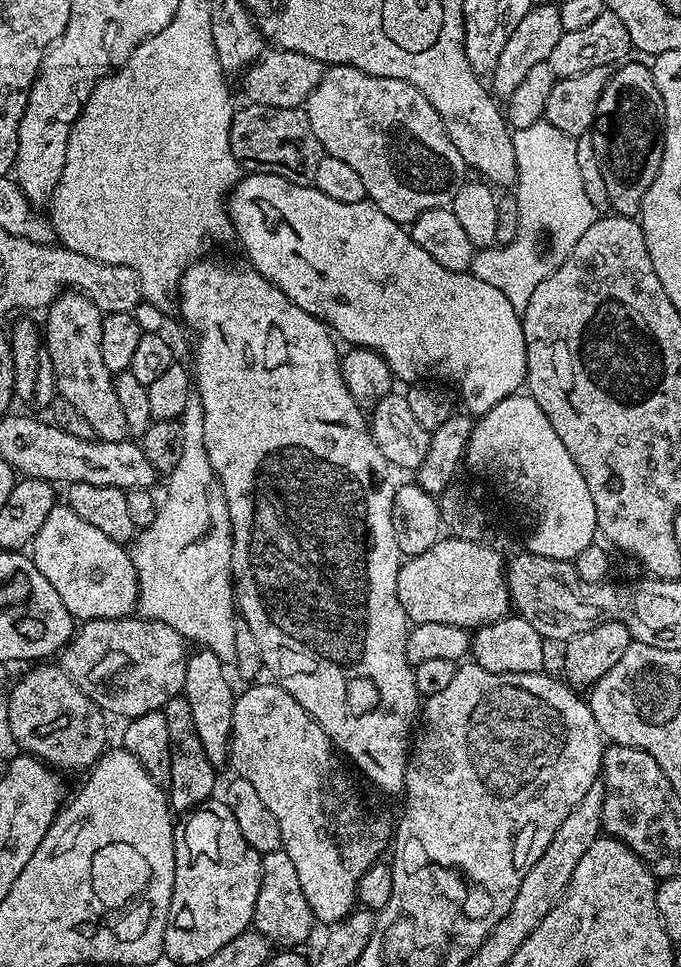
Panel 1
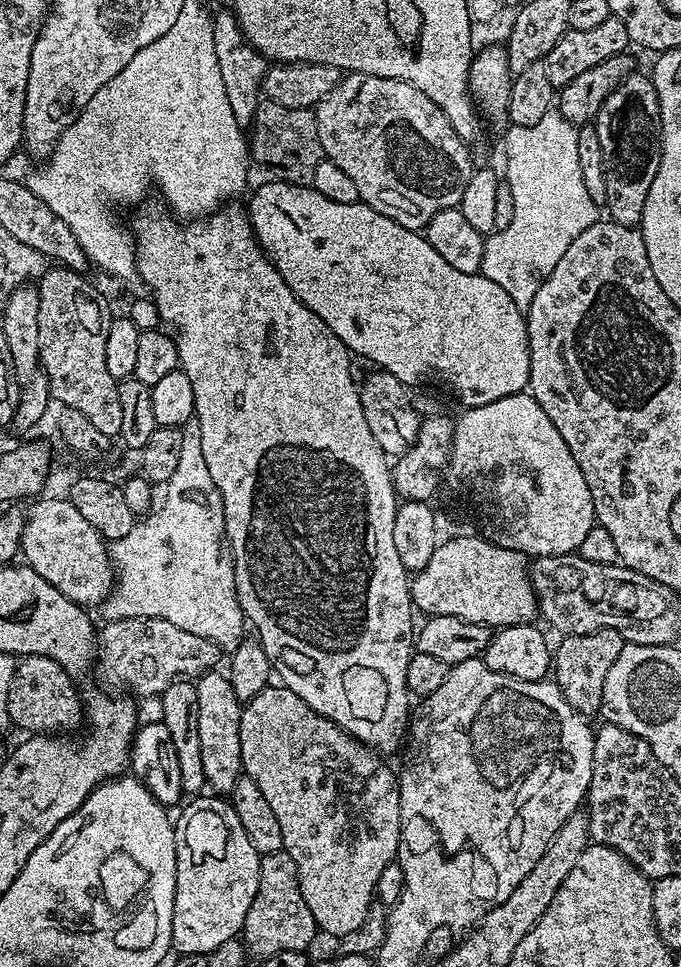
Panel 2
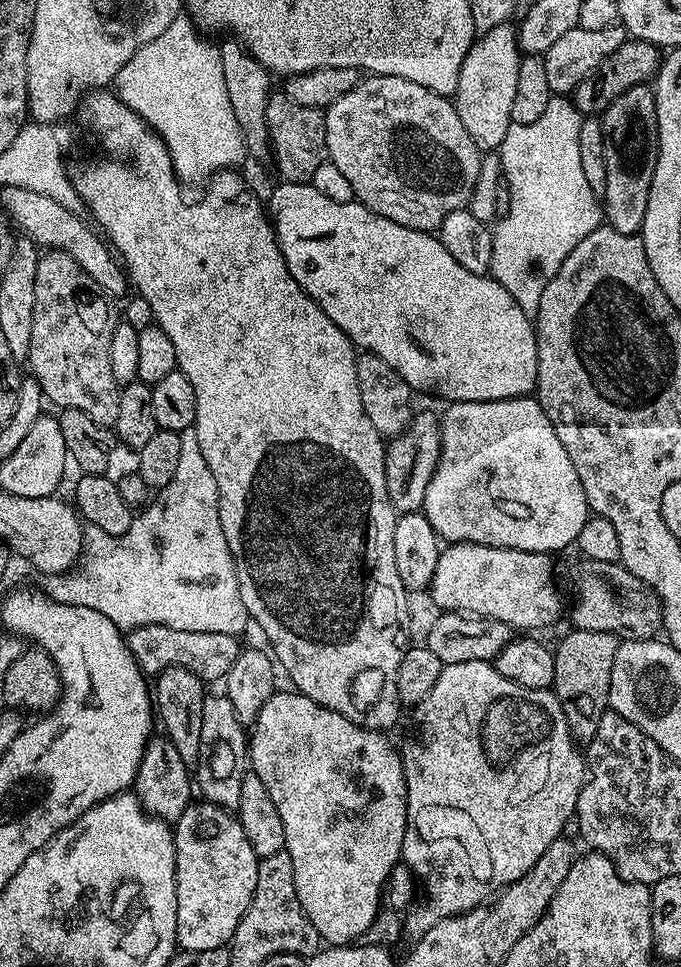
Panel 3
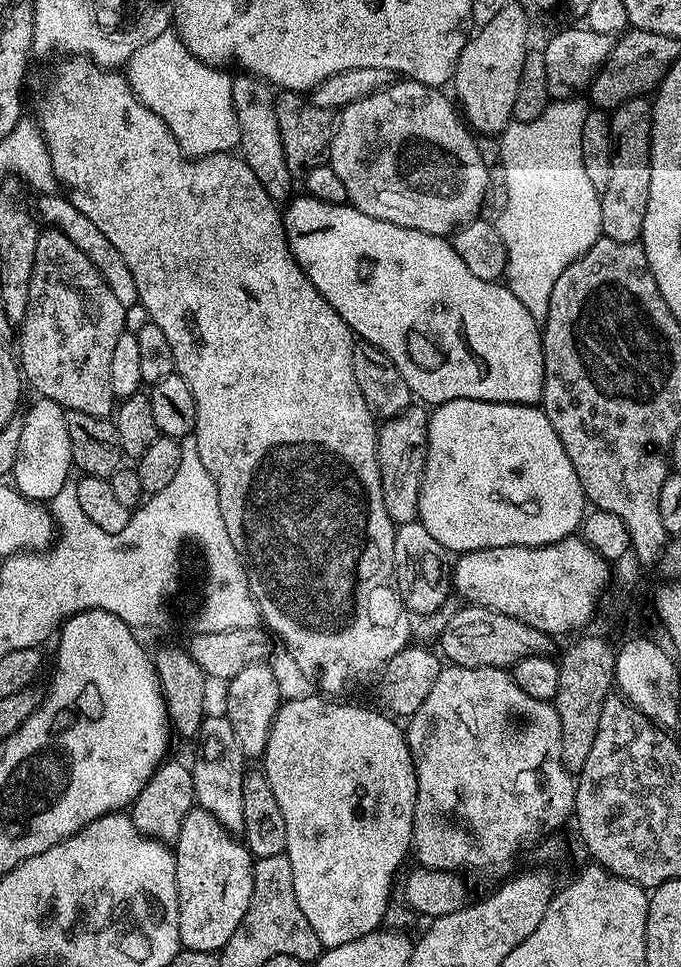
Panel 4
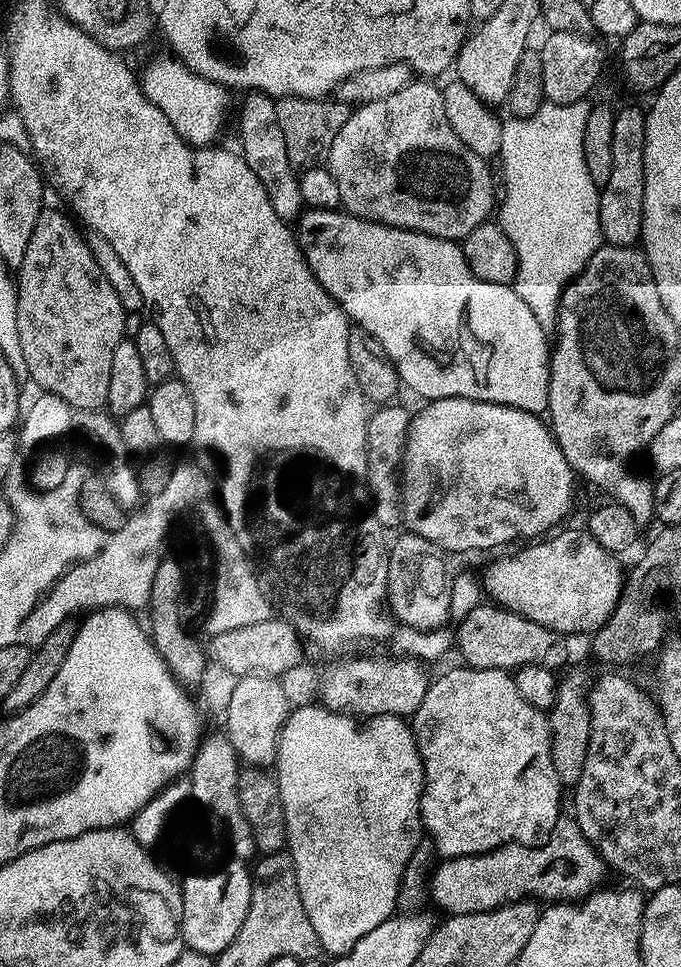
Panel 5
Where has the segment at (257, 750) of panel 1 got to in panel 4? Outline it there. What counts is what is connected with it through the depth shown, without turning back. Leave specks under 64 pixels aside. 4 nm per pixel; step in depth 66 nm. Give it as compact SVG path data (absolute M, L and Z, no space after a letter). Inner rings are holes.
M323 695L316 696L300 696L297 700L285 699L281 703L280 708L276 712L274 722L270 726L270 736L264 747L264 755L262 757L262 771L264 777L270 782L270 790L274 790L274 798L278 802L278 806L282 810L282 819L286 822L286 855L290 858L290 870L294 870L294 898L298 898L298 907L302 910L302 914L306 914L306 922L310 922L310 926L314 926L314 934L318 934L321 945L324 948L333 948L334 946L342 946L342 942L354 942L354 938L362 938L366 934L377 931L384 923L384 915L386 914L389 901L393 899L392 879L396 876L396 871L400 868L400 863L404 860L404 855L409 855L412 848L412 819L414 818L414 802L416 801L416 771L414 770L414 762L410 758L410 750L406 739L406 732L403 727L400 728L395 719L391 715L385 714L383 711L371 712L368 708L359 708L356 704L340 704L339 699L325 698Z

